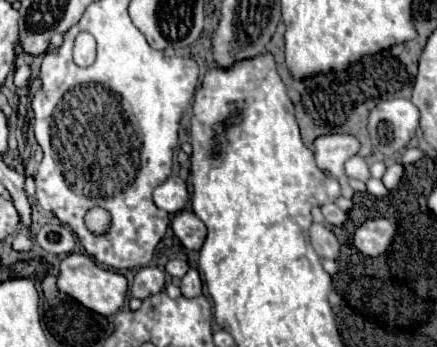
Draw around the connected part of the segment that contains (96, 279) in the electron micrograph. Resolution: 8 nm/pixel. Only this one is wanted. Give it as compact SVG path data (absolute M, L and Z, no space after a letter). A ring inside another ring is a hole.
M68 254L60 264L60 274L56 280L56 286L60 292L68 294L88 310L94 310L102 316L110 316L120 310L120 306L126 300L126 278L118 272L112 272L108 268L98 266L88 254Z

